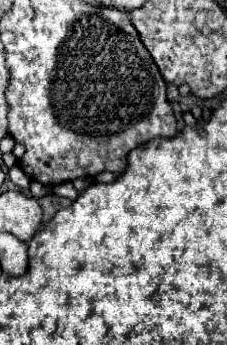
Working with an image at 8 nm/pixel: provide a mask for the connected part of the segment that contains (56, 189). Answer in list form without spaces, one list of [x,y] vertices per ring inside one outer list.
[[[72,182],[60,183],[60,185],[55,185],[52,187],[52,191],[55,195],[66,197],[72,201],[76,200],[79,196],[78,191],[72,185]]]

